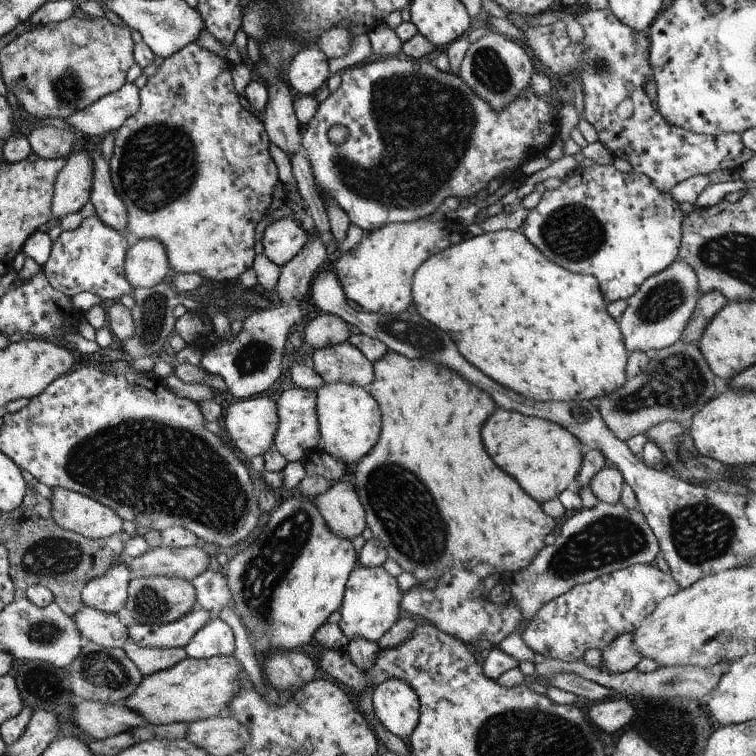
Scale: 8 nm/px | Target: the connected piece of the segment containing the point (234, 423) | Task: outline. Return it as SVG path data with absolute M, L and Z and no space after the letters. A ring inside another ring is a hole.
M266 394L234 400L225 407L222 419L233 446L248 458L258 454L263 455L273 446L276 430L278 430L278 406L276 401L271 400Z

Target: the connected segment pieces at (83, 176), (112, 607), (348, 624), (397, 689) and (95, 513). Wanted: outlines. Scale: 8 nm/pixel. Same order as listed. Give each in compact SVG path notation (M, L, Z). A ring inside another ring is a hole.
M70 153L67 164L56 179L55 206L52 216L59 222L64 216L79 212L91 200L92 162L86 154Z
M121 555L110 571L92 579L82 592L84 604L102 612L112 614L124 612L128 600L128 585L136 578L130 572L127 562L128 560Z
M358 565L354 567L346 583L344 600L339 608L338 626L348 639L366 638L370 642L377 642L398 622L402 597L403 592L396 577L389 574L384 566L364 568Z
M398 678L384 680L374 688L372 708L376 720L401 739L410 736L420 720L420 703L414 688Z
M57 487L52 492L48 500L52 503L55 521L60 528L91 539L122 533L124 521L115 509L70 489Z

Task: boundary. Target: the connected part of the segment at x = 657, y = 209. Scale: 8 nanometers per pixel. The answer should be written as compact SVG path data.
M593 164L587 168L579 165L563 178L558 188L546 190L539 204L529 210L523 223L524 236L558 266L570 272L594 276L605 302L609 303L634 296L644 280L662 272L676 260L684 217L679 206L670 192L658 190L652 178L645 174L620 172L614 165Z

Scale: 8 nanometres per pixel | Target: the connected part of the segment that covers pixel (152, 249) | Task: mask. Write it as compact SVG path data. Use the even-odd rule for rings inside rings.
M156 238L133 240L124 265L126 280L135 288L151 288L162 283L170 270L166 248Z

